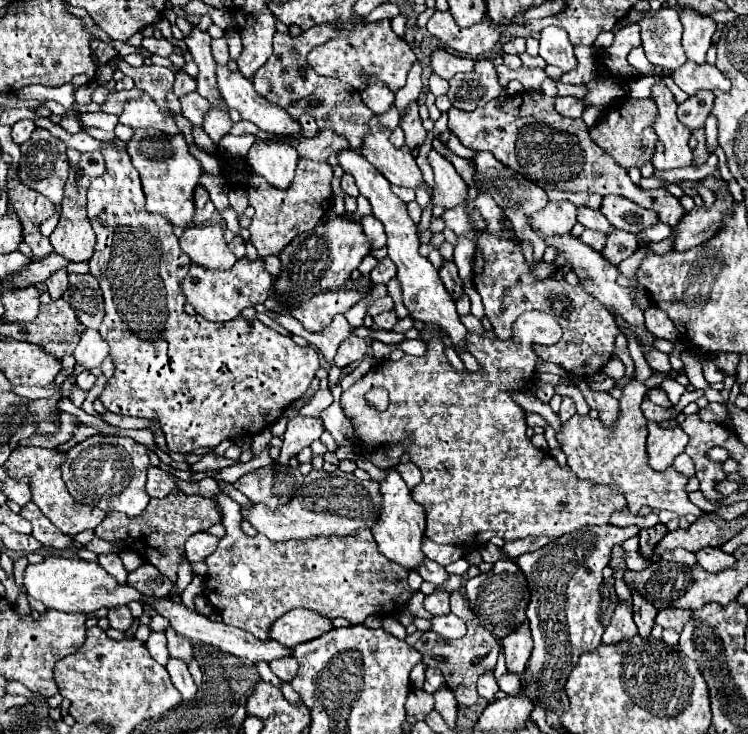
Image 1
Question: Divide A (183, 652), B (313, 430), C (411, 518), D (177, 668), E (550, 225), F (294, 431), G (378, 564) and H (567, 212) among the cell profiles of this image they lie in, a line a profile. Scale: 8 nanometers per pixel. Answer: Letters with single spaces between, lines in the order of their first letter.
A
B F
C
D
E H
G

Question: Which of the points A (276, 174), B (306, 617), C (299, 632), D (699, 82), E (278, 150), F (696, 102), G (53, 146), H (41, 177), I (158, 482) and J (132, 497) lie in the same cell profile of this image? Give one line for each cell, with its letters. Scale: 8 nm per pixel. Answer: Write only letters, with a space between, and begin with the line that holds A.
A E
B C
D
F
G H
I
J

